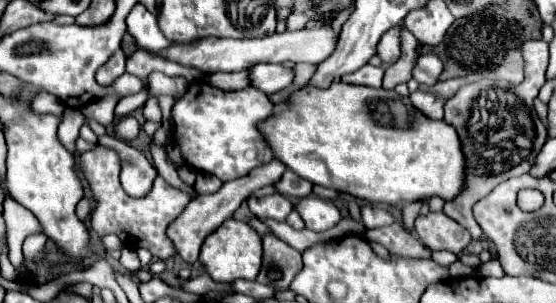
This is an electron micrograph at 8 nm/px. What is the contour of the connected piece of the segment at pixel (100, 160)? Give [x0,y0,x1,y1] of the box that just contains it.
[77,145,191,259]

